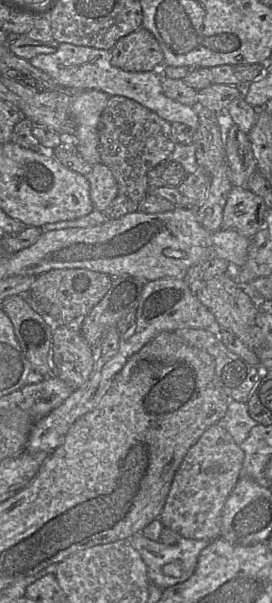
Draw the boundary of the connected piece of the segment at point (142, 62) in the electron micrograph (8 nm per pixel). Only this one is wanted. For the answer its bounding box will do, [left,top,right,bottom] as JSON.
[111,27,164,72]

